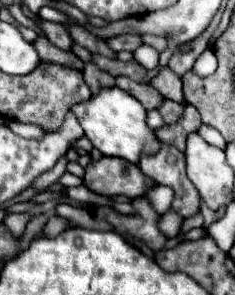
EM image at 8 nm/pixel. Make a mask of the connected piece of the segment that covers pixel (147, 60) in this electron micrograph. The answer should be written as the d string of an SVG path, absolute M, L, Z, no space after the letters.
M142 44L136 52L134 52L134 60L138 64L142 64L146 70L154 70L158 66L158 52L152 46Z

